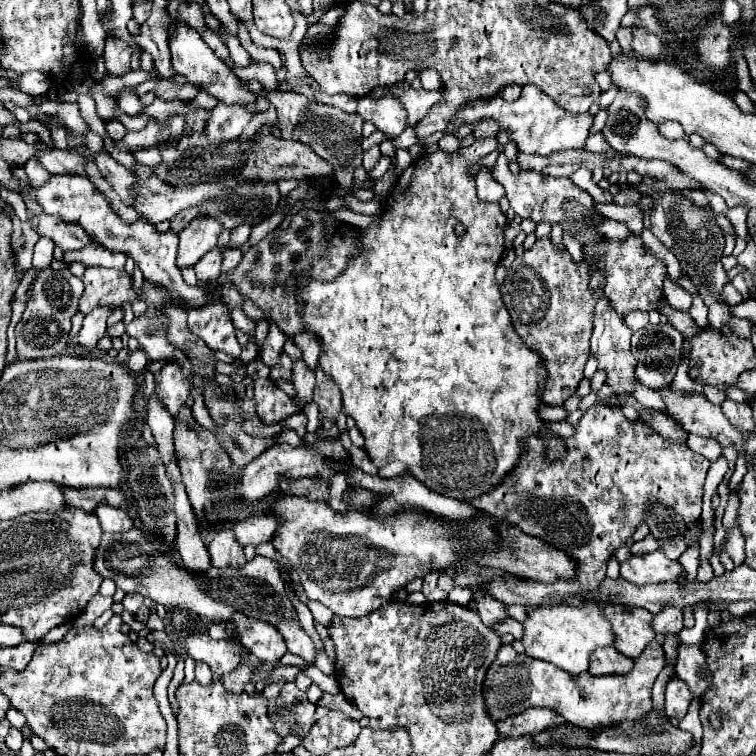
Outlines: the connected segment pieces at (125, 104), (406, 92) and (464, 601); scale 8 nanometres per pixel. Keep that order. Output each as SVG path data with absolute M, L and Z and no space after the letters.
M122 87L118 93L116 93L116 99L118 99L118 107L126 113L126 115L138 115L142 111L142 103L138 99L138 95L130 89L130 87Z
M406 81L398 83L394 87L376 87L372 91L372 97L378 99L386 93L392 93L394 97L398 97L402 101L402 105L408 111L410 123L418 123L420 119L424 119L430 113L430 109L442 101L442 91L426 91L426 89L416 91Z
M452 589L448 593L448 601L452 603L458 603L458 605L468 605L472 599L472 593L470 591L462 591L462 589Z

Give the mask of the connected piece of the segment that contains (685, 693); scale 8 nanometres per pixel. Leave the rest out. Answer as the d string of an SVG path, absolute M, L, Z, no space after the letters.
M672 677L670 683L666 685L666 715L678 721L684 719L690 707L690 701L692 701L692 695L686 683L682 683L682 679L678 677Z

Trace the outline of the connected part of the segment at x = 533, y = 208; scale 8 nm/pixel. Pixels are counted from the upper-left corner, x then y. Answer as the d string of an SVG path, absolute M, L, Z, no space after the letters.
M504 153L498 155L498 159L493 168L490 169L494 179L506 189L508 201L512 209L522 217L522 219L532 219L536 223L540 221L550 221L552 225L560 223L568 233L572 233L582 245L584 241L594 241L598 231L594 229L594 223L600 223L602 217L598 217L592 209L592 197L576 187L570 179L554 179L546 175L538 175L536 171L520 171L518 175L512 175L509 170L508 160Z

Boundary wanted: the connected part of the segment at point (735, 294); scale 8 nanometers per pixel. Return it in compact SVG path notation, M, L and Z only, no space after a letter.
M728 282L722 291L724 301L729 305L736 305L744 301L742 295L735 289L731 282Z

